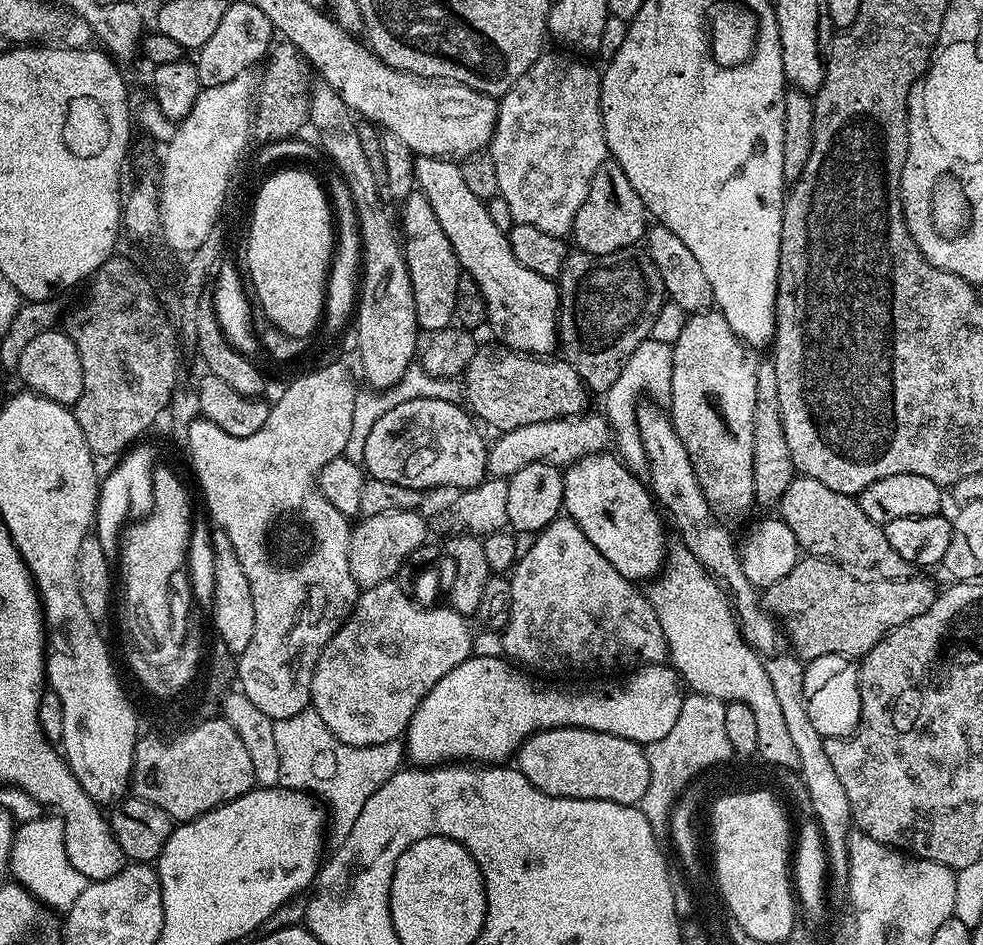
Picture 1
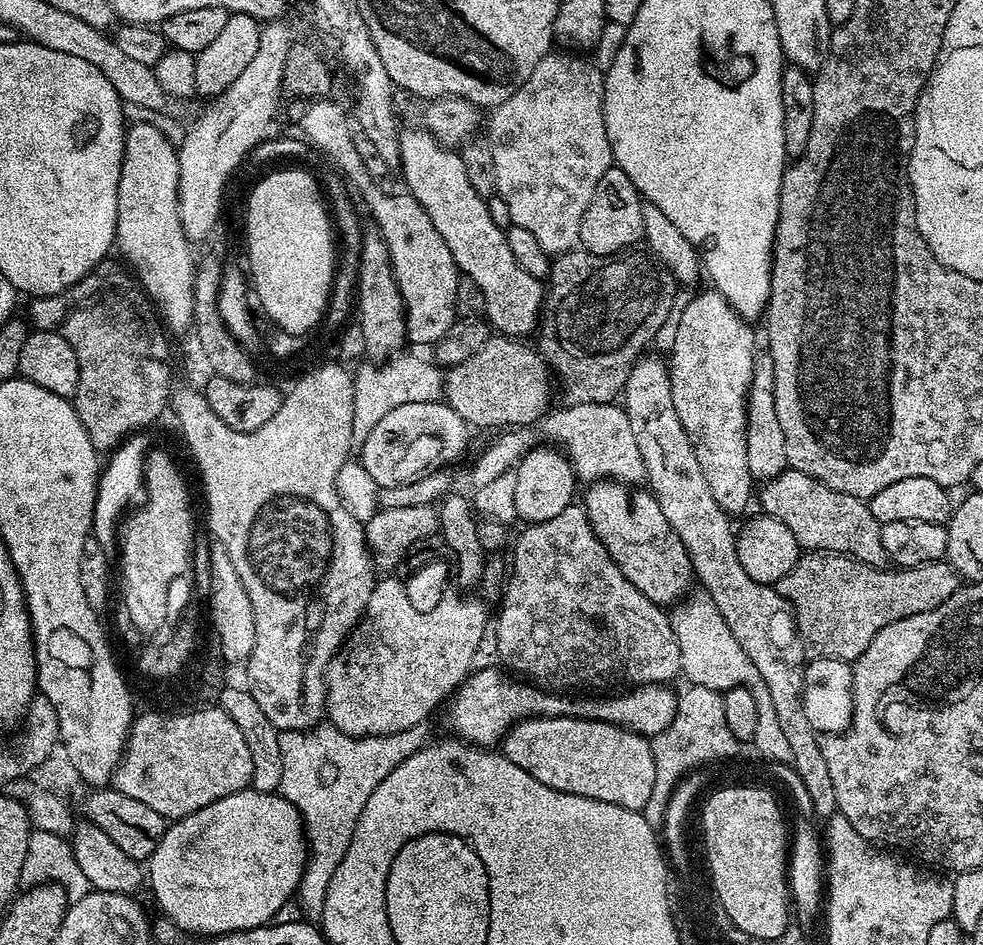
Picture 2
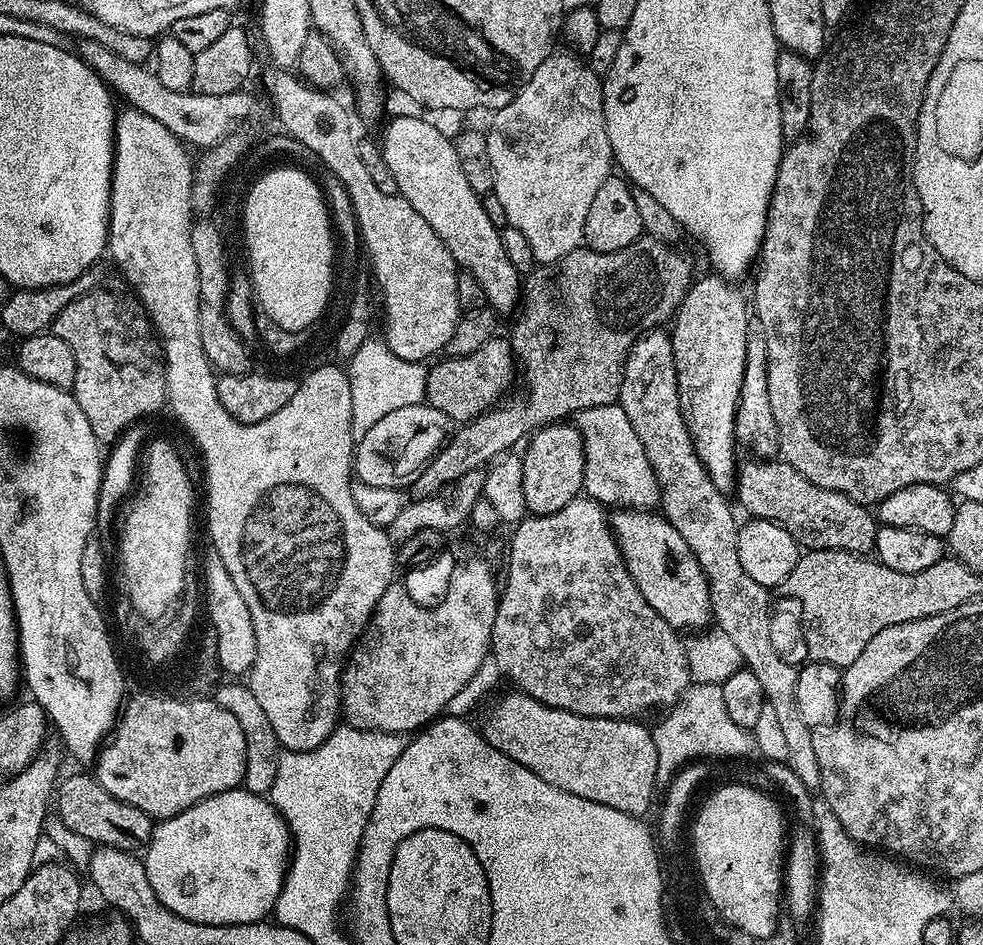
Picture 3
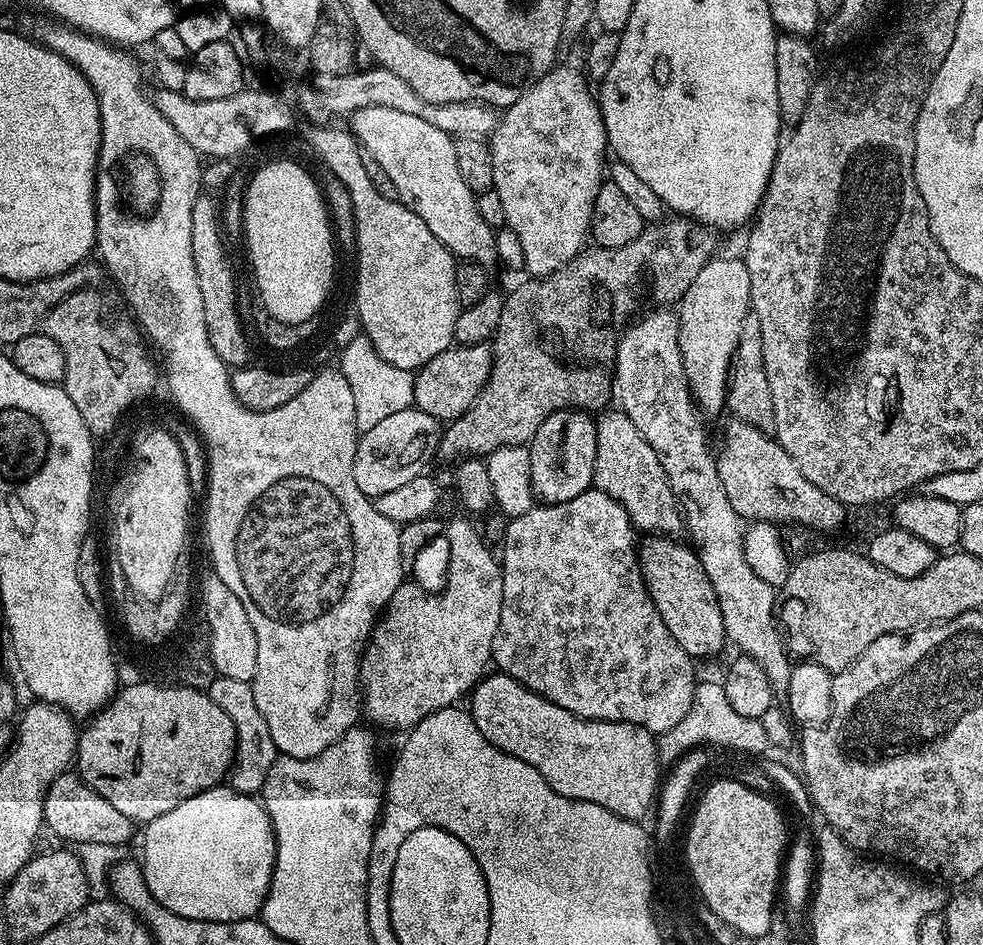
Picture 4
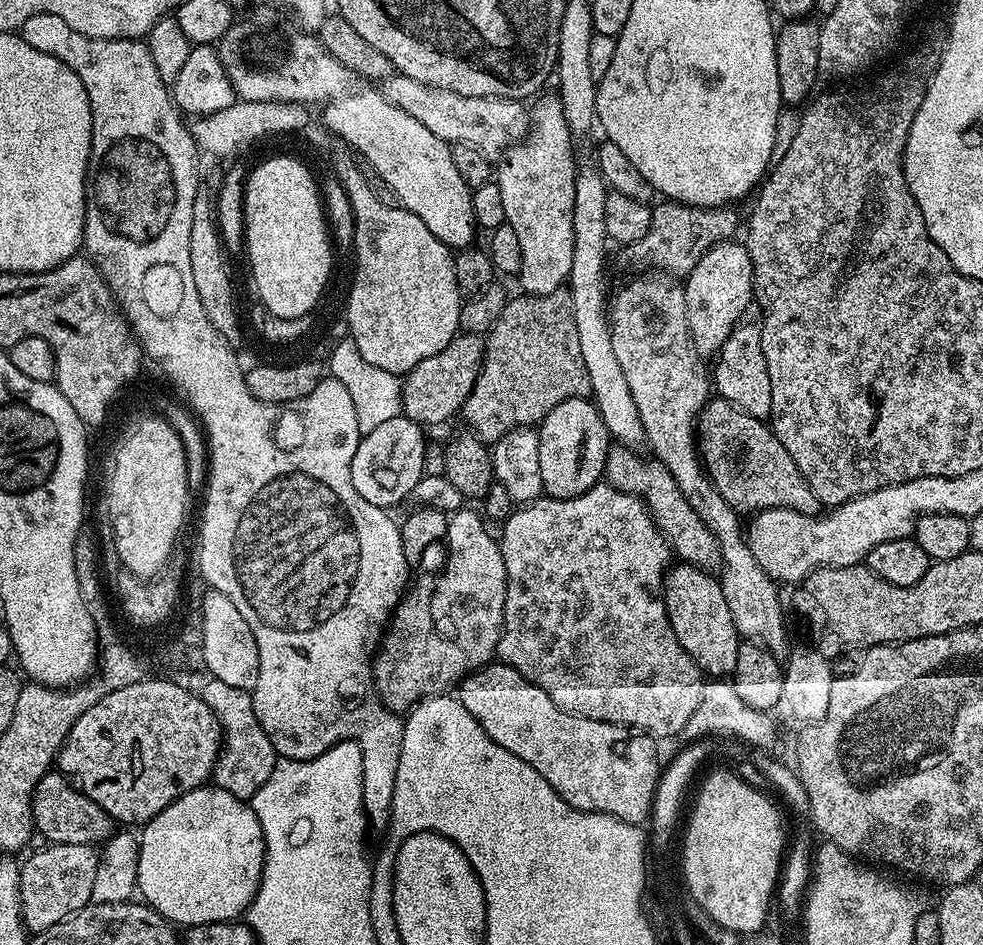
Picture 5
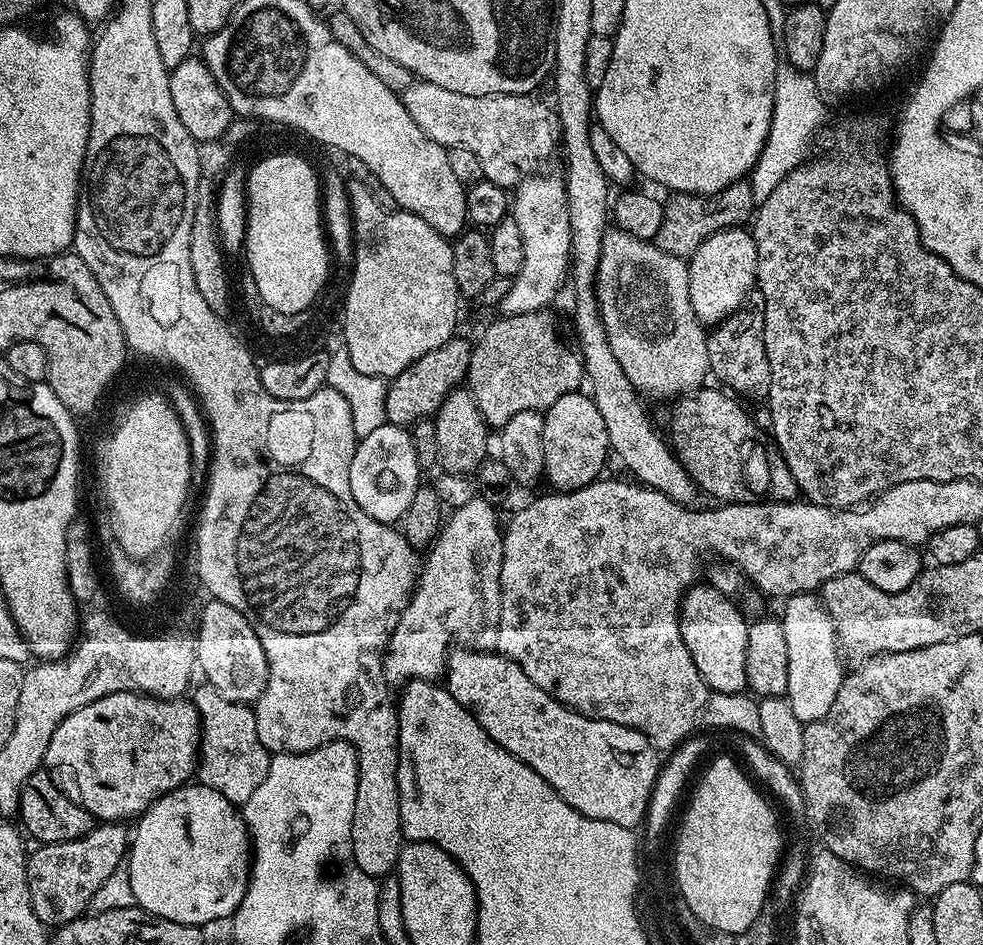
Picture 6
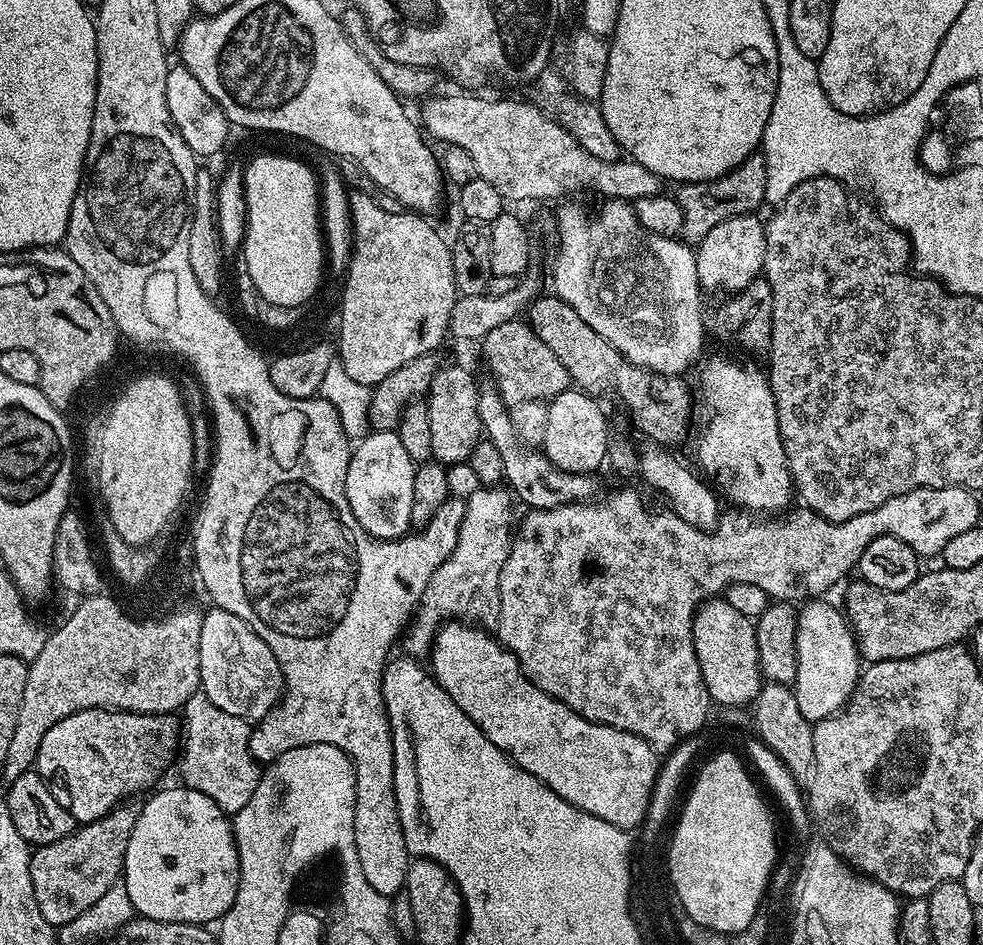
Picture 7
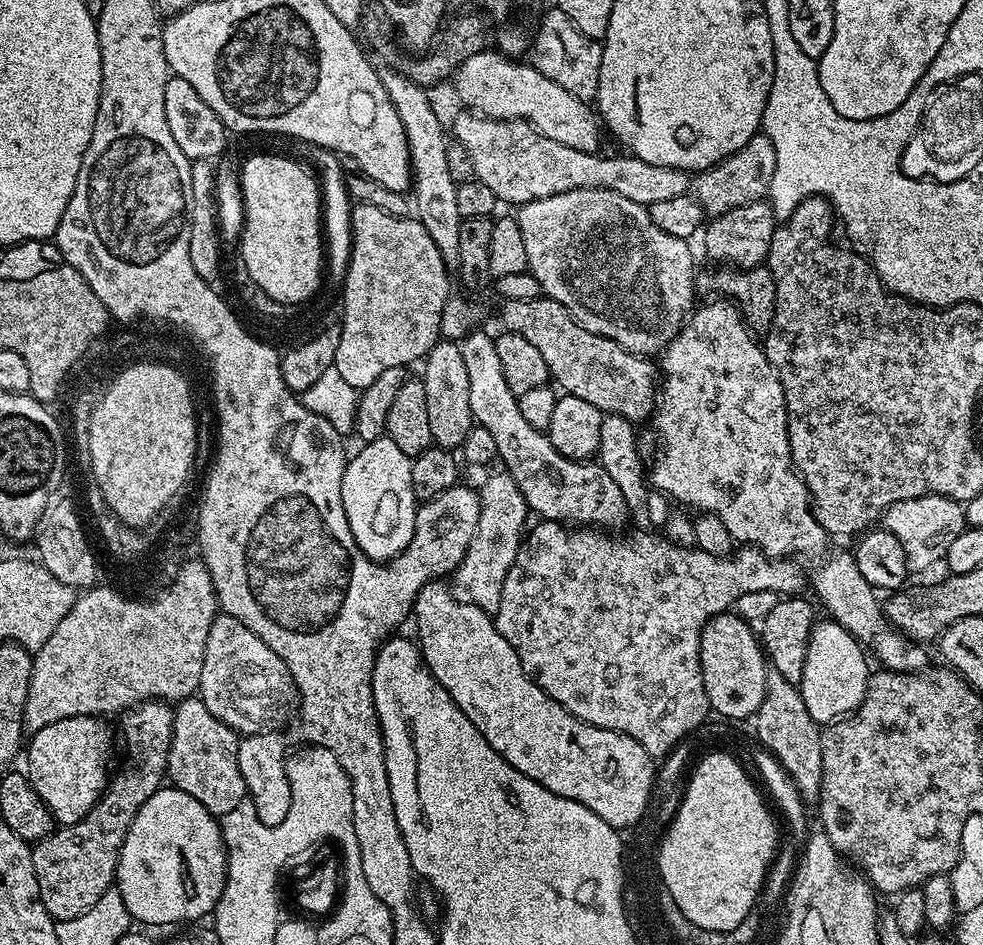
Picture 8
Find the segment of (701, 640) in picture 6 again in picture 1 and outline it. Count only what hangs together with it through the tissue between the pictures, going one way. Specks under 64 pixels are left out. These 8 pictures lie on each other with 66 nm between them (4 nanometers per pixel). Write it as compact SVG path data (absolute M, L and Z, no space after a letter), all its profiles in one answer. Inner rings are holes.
M605 450L583 456L563 469L563 511L622 578L648 582L660 575L670 551L670 543L664 537L664 524L660 521L661 509L649 485L645 481L643 484L641 477L631 472L619 455L610 453Z

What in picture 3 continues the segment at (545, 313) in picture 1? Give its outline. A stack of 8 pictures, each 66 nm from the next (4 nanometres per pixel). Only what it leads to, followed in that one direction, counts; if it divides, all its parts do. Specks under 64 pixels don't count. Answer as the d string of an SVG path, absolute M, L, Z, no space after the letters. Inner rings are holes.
M396 116L384 128L382 151L399 196L406 198L406 202L410 202L410 206L414 206L414 210L426 218L427 224L434 229L434 234L438 234L438 238L442 238L457 265L482 282L482 290L486 290L488 299L487 307L493 308L497 314L515 313L522 299L522 274L510 266L510 258L506 258L506 249L502 246L500 229L490 222L481 193L470 190L470 182L466 182L466 174L462 174L462 165L458 162L452 140L444 137L430 121L420 116Z

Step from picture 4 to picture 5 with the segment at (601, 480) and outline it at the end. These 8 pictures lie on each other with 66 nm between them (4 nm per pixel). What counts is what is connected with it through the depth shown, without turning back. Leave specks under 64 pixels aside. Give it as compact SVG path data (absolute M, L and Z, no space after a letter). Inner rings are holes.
M609 447L608 461L604 467L607 483L611 484L613 488L643 500L657 530L668 541L669 549L675 555L677 552L683 563L693 564L695 568L701 568L703 572L709 574L715 573L721 567L720 547L712 531L700 521L694 506L690 506L690 502L686 502L682 490L678 490L678 482L674 482L674 478L670 474L670 470L666 470L666 466L662 466L659 462L653 462L651 459L643 460L642 457L636 455L640 454L630 448Z

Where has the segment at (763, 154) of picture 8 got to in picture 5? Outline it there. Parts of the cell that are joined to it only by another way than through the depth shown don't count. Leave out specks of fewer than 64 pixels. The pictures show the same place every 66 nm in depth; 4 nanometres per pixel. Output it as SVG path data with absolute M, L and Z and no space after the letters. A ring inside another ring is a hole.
M660 202L652 208L652 217L650 218L650 230L646 230L646 235L638 238L638 242L634 242L630 246L632 252L632 264L636 270L659 270L661 273L674 276L677 278L687 277L689 272L694 270L694 266L698 266L698 262L702 258L702 254L706 254L706 250L710 250L715 244L719 244L721 240L731 240L737 234L736 227L741 227L742 216L735 211L732 206L722 208L695 208L689 204L677 204L675 202Z

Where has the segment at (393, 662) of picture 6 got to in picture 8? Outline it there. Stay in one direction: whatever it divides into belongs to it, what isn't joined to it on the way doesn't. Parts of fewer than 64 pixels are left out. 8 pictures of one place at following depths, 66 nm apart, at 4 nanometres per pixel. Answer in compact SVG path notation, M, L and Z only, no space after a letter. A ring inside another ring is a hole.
M493 471L479 493L478 530L474 530L474 538L470 538L470 546L456 568L454 588L469 604L477 604L483 612L495 614L502 602L502 582L506 582L506 574L514 566L530 513L522 490L518 490L509 472Z

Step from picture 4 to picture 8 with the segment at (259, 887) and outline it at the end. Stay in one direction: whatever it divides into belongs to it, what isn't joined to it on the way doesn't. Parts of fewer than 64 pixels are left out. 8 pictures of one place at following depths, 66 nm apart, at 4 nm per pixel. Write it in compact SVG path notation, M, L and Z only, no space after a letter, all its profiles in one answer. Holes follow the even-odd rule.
M161 786L156 793L138 810L130 830L126 834L126 842L120 851L120 861L116 867L116 878L114 886L122 894L122 902L126 902L126 910L132 916L133 921L144 924L180 924L183 920L200 920L203 916L211 917L216 910L217 902L222 898L224 890L224 877L228 875L228 866L226 863L226 849L224 847L224 835L220 832L220 820L208 813L206 806L198 802L198 798L190 798L182 790L171 786Z

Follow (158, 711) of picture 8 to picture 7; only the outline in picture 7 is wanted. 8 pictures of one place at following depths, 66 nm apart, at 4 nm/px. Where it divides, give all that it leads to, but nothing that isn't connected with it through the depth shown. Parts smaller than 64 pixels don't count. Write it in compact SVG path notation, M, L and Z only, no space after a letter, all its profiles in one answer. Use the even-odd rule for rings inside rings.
M125 802L107 812L100 820L81 824L66 838L58 842L41 844L32 852L30 878L34 882L34 898L42 918L53 926L69 924L78 914L90 910L110 886L121 879L126 858L126 846L130 834L134 834L134 822L141 805Z

